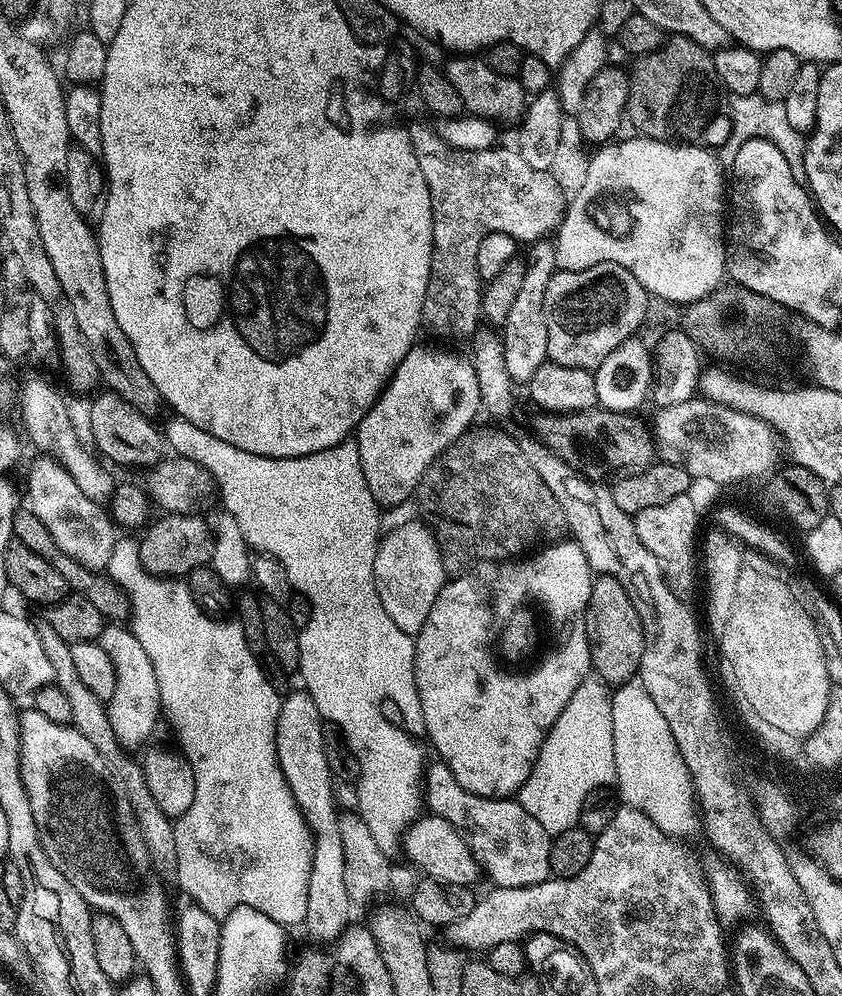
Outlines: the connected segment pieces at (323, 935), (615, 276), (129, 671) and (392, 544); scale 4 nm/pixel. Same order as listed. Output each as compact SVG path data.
M299 691L281 699L276 719L276 757L286 786L312 835L310 886L306 890L306 914L302 928L316 939L313 941L330 942L349 927L348 915L354 911L354 905L350 894L346 894L346 862L342 858L340 816L336 812L336 796L332 793L334 777L326 762L323 738L320 734L304 736L300 729L314 727L321 714L308 691Z
M602 262L586 270L558 270L546 286L544 303L548 360L558 366L578 366L592 372L608 357L610 350L618 350L622 342L633 339L645 327L648 320L648 300L650 301L650 293L644 289L642 282L638 282L638 278L634 278L634 274L630 274L630 270L626 270L626 266Z
M116 622L105 623L104 628L100 631L98 642L102 646L102 650L106 650L106 654L110 654L110 658L114 662L114 672L118 674L118 686L114 686L114 698L110 698L106 702L110 726L114 726L114 732L120 744L129 750L136 750L135 748L155 730L156 719L162 716L158 678L154 674L154 662L150 662L142 642L138 642L131 627L121 626Z
M413 518L388 531L381 537L374 562L375 588L382 606L398 628L411 636L420 632L430 616L434 599L444 588L448 578L444 559L436 537L424 522Z

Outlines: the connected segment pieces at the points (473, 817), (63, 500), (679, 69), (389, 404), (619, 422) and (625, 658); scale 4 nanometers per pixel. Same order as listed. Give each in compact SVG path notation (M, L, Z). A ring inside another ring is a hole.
M442 762L429 763L422 776L422 800L427 811L433 816L450 822L450 826L466 837L468 849L472 857L480 865L483 875L489 876L491 882L497 888L525 888L540 884L543 880L552 876L550 870L550 846L552 837L546 830L542 830L541 824L535 818L530 818L526 810L520 804L519 799L505 798L495 800L479 796L473 792L467 792L464 787L450 774L450 770Z
M47 454L39 458L41 460L34 461L28 472L27 511L33 512L38 522L50 530L50 536L62 550L66 550L66 554L87 568L105 571L118 539L115 523L97 501L86 498L86 494L78 490L77 483L63 465Z
M672 34L665 39L664 45L658 50L654 50L645 56L635 57L636 64L630 68L628 76L628 85L630 86L630 94L626 98L626 120L627 123L632 123L637 128L639 135L645 140L667 140L670 144L693 144L696 148L706 148L709 150L718 150L733 134L732 126L732 108L729 104L729 93L724 91L724 84L718 78L718 70L714 70L714 62L712 61L713 53L707 48L698 46L690 38L679 34Z
M423 342L412 347L392 373L384 391L377 396L372 409L361 418L354 433L358 454L362 458L362 474L366 474L366 486L370 486L370 494L374 494L377 504L400 504L407 496L409 499L420 485L426 469L448 449L449 444L473 427L472 419L480 411L478 378L467 355L459 356L444 348L427 348Z
M599 406L590 410L577 412L546 412L532 420L536 427L535 439L542 443L580 476L597 482L615 482L622 478L630 478L634 474L642 474L658 460L658 444L654 439L653 429L644 420L639 420L636 412L615 412Z
M600 574L593 579L587 615L590 617L590 647L595 675L609 686L619 686L633 679L642 662L644 627L630 594L618 578Z

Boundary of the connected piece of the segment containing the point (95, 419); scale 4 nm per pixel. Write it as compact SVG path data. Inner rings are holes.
M107 390L101 393L88 408L88 428L92 431L93 442L96 443L95 451L105 461L113 460L114 463L125 464L128 468L155 468L166 456L166 441L161 429L157 425L155 428L149 417L134 410L134 406L130 406L130 402L126 402L118 394Z

